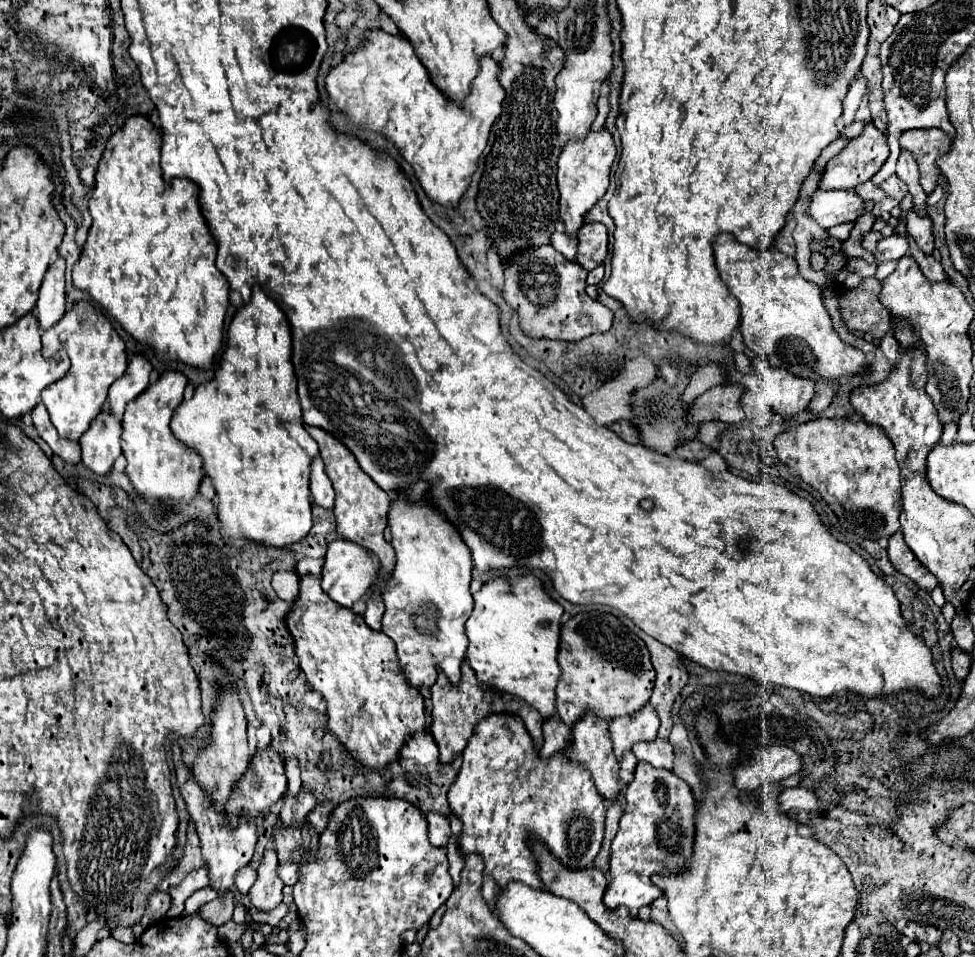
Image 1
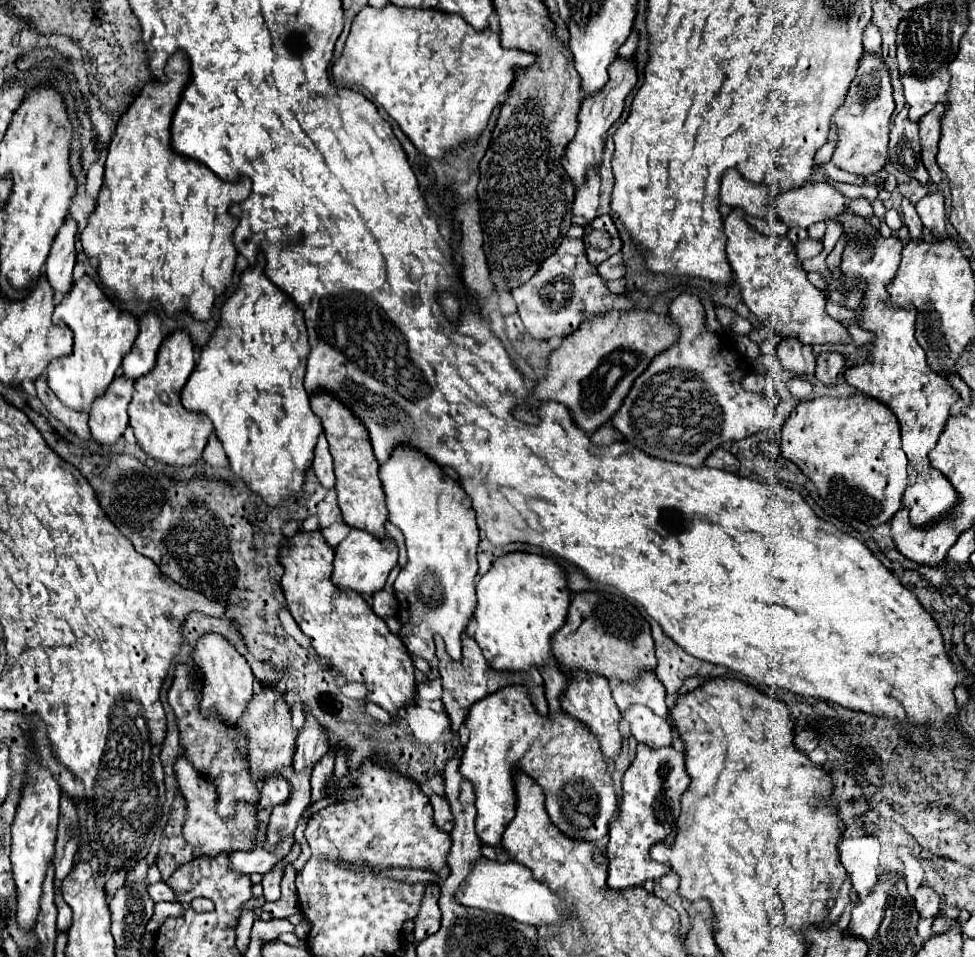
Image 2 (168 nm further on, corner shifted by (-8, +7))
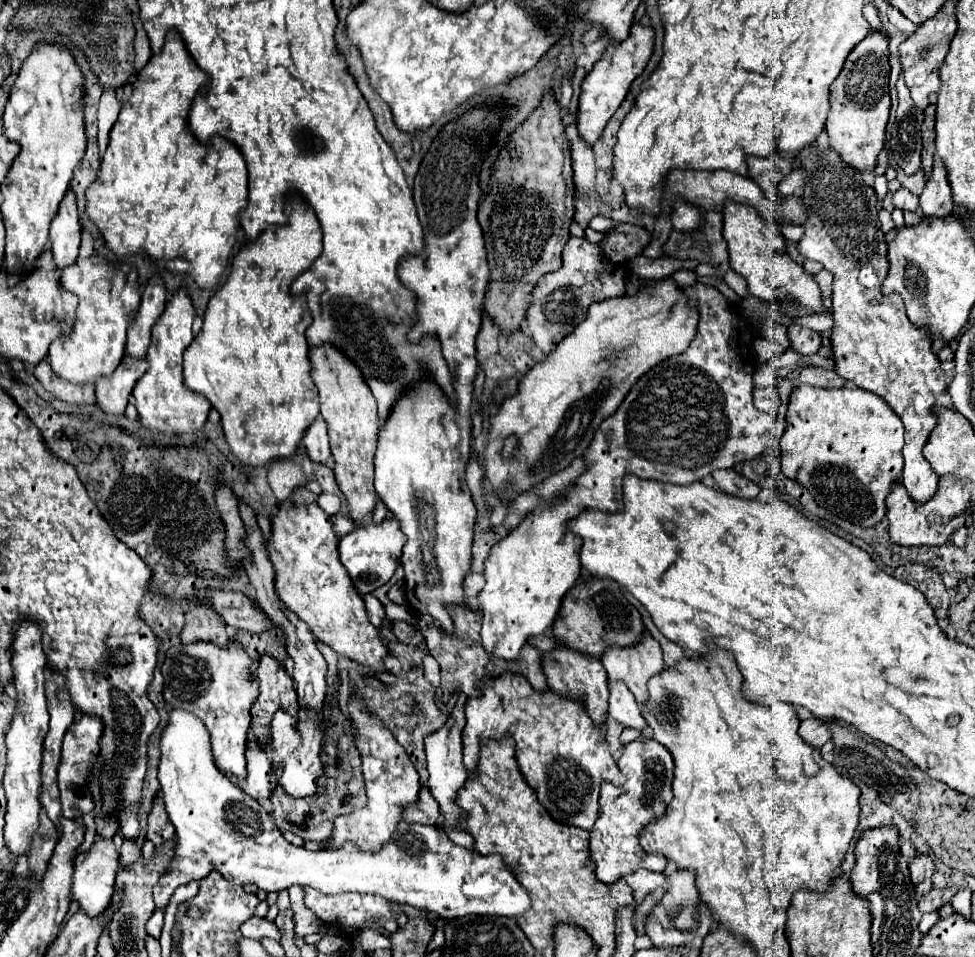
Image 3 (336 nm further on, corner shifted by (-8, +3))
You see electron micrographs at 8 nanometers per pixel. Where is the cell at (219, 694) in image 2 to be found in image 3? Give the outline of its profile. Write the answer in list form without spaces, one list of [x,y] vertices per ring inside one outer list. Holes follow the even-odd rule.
[[[191,605],[185,613],[185,627],[181,631],[183,645],[191,645],[197,641],[213,643],[221,649],[229,647],[229,635],[225,631],[225,623],[221,617],[209,607]]]

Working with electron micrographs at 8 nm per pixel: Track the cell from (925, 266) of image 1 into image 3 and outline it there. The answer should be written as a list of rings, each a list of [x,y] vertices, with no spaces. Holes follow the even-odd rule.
[[[903,187],[893,195],[893,205],[899,207],[901,211],[917,211],[917,201],[919,201],[919,197],[915,197],[913,193],[909,193]]]

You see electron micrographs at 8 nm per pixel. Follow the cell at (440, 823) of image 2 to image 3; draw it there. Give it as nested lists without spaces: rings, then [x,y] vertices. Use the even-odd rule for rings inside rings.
[[[427,787],[421,789],[419,793],[419,803],[417,807],[405,807],[405,821],[407,823],[421,823],[421,825],[437,825],[439,817],[439,803],[431,795]]]

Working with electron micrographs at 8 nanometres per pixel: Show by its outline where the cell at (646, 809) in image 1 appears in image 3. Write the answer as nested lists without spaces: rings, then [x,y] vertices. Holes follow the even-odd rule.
[[[641,735],[633,743],[625,745],[623,755],[619,759],[619,769],[627,777],[627,781],[625,781],[623,787],[613,787],[611,783],[603,783],[601,785],[601,811],[599,811],[599,819],[593,825],[593,831],[589,831],[591,833],[591,855],[593,855],[593,861],[597,865],[595,873],[597,873],[599,881],[603,881],[603,883],[615,883],[615,881],[623,879],[625,875],[635,873],[637,869],[665,871],[667,859],[663,855],[649,855],[649,853],[645,853],[643,847],[641,847],[641,843],[639,843],[639,835],[641,835],[641,831],[649,823],[653,823],[655,819],[659,819],[659,817],[663,817],[667,813],[667,805],[673,799],[673,789],[671,789],[673,767],[675,767],[673,755],[669,753],[667,747],[663,747],[655,739],[649,739],[649,737]]]

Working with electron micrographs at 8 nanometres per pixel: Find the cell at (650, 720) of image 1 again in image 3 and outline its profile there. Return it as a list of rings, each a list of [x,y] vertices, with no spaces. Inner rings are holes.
[[[645,633],[643,641],[637,647],[631,649],[619,649],[613,647],[613,651],[607,651],[601,657],[603,667],[609,673],[609,681],[621,681],[629,687],[629,691],[635,695],[637,703],[643,705],[649,699],[647,681],[653,675],[659,675],[665,671],[661,647],[649,633]]]

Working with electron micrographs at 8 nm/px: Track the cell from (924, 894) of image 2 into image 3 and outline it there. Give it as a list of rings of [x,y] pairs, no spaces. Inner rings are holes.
[[[917,857],[911,865],[909,865],[909,871],[911,871],[911,881],[915,885],[915,891],[917,893],[929,893],[931,891],[931,875],[935,871],[933,867],[933,861],[929,857]]]

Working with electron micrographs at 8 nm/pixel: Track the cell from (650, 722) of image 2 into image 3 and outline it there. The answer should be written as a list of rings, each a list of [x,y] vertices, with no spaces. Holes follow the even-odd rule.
[[[611,683],[611,697],[609,697],[609,715],[617,719],[621,725],[643,731],[647,729],[647,721],[633,699],[633,693],[627,687],[621,687],[621,683]]]

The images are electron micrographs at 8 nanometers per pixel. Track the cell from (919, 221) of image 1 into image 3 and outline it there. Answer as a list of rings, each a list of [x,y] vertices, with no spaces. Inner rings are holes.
[[[937,159],[933,165],[933,175],[927,181],[921,197],[919,197],[919,207],[923,217],[931,219],[943,219],[951,213],[953,209],[953,199],[951,199],[951,187],[947,181],[947,171],[943,163]]]

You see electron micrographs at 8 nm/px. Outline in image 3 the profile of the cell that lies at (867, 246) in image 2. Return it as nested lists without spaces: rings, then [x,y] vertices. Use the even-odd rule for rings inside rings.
[[[813,145],[809,151],[801,151],[797,155],[801,161],[799,165],[809,169],[809,179],[805,185],[805,205],[809,207],[809,223],[805,223],[805,235],[799,241],[799,253],[805,259],[819,261],[825,271],[833,273],[833,355],[835,355],[835,373],[847,381],[853,381],[857,387],[871,391],[887,401],[887,405],[901,417],[905,425],[905,471],[903,471],[903,487],[907,489],[909,497],[923,505],[937,493],[939,477],[923,457],[923,447],[937,425],[937,415],[933,413],[935,399],[947,391],[945,373],[939,365],[935,353],[931,353],[931,339],[917,327],[911,325],[905,306],[901,299],[887,299],[881,293],[881,283],[889,273],[889,259],[887,259],[887,241],[885,233],[879,227],[877,219],[877,197],[875,191],[861,183],[861,173],[841,161],[833,149],[827,153],[819,151]]]

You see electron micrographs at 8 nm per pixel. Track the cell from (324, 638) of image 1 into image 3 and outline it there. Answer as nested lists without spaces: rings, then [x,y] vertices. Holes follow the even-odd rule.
[[[299,487],[279,507],[279,513],[273,519],[267,549],[275,567],[275,591],[281,603],[309,625],[317,641],[359,665],[367,665],[371,675],[389,673],[383,665],[389,649],[385,647],[379,629],[369,621],[365,603],[339,561],[339,539],[331,527],[329,515],[315,499],[317,495]]]

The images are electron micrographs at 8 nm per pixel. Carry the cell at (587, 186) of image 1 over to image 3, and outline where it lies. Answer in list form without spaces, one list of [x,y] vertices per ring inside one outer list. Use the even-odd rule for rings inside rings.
[[[633,23],[633,31],[629,33],[629,39],[625,43],[621,43],[621,47],[617,47],[617,51],[613,51],[613,55],[603,55],[603,59],[585,77],[585,81],[581,85],[581,97],[579,97],[577,131],[587,147],[593,147],[597,143],[605,125],[609,123],[613,113],[623,103],[633,79],[643,73],[651,53],[653,53],[653,29]]]

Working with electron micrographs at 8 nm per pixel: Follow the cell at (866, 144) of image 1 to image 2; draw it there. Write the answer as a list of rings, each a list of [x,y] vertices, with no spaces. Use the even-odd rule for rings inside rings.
[[[865,53],[857,65],[857,77],[853,79],[843,107],[833,115],[833,125],[837,127],[837,145],[833,153],[833,163],[855,175],[877,175],[887,163],[887,143],[889,143],[889,119],[895,109],[891,95],[891,79],[885,61],[879,55]]]

